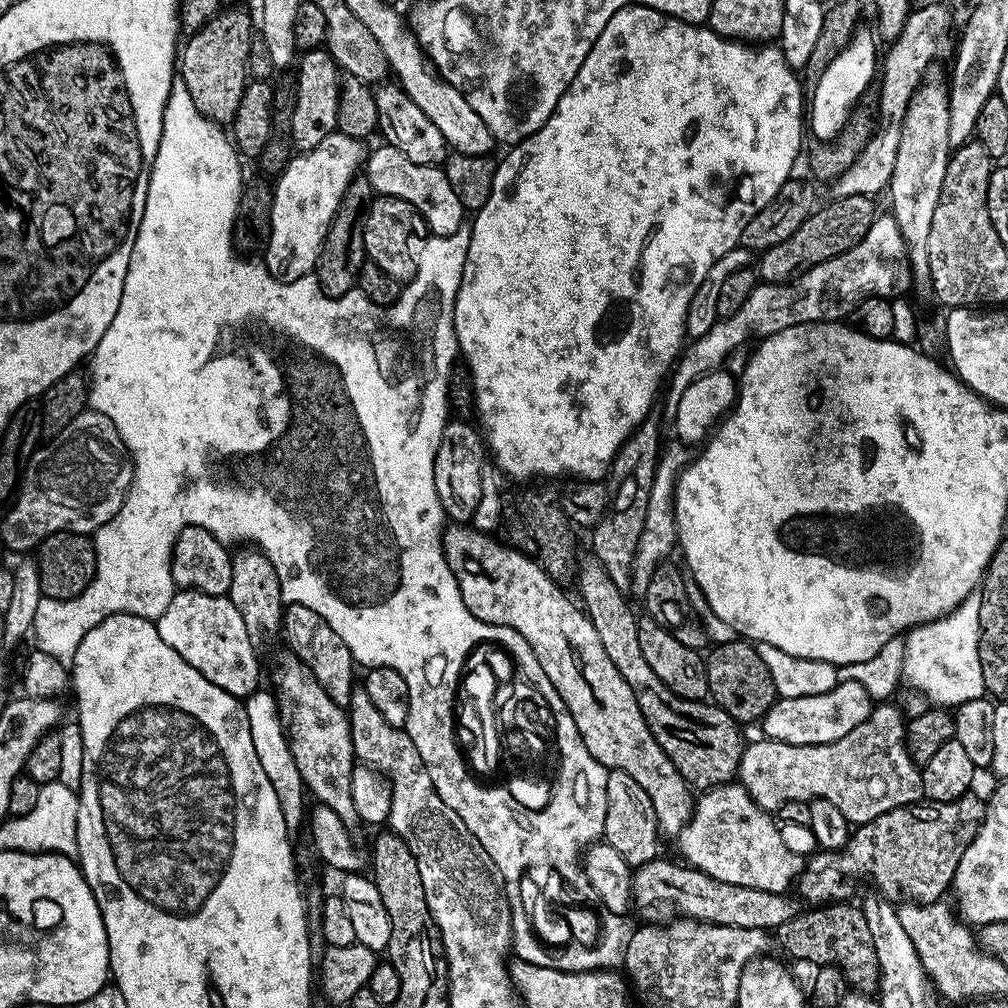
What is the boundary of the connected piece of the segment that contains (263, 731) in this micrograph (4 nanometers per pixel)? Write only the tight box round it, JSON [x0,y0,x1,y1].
[243,690,306,834]

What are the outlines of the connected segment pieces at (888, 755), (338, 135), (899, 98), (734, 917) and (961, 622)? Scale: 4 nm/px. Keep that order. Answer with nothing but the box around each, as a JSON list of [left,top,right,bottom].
[[738,702,924,826],[262,130,366,282],[831,2,952,197],[632,858,798,930],[902,591,986,706]]

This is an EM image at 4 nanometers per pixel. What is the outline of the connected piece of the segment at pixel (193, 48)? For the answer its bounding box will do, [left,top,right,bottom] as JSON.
[178,7,254,126]

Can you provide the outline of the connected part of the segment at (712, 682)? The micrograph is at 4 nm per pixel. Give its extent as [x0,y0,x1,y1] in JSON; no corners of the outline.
[706,638,778,726]

